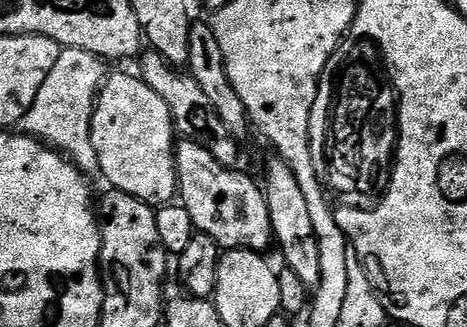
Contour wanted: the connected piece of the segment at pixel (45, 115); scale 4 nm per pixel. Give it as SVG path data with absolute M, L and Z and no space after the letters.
M60 48L57 63L53 63L53 71L41 83L41 91L37 91L37 99L33 99L33 107L24 115L21 129L26 136L42 141L44 145L63 154L72 161L84 175L99 173L97 151L93 151L91 124L95 99L103 82L108 76L109 69L104 58L80 49Z

